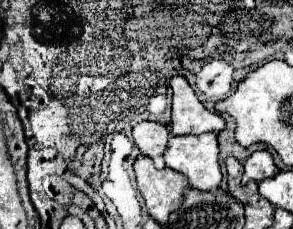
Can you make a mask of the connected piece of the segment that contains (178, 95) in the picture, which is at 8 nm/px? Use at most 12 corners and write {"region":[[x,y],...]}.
{"region":[[174,76],[172,134],[222,132],[226,122]]}

